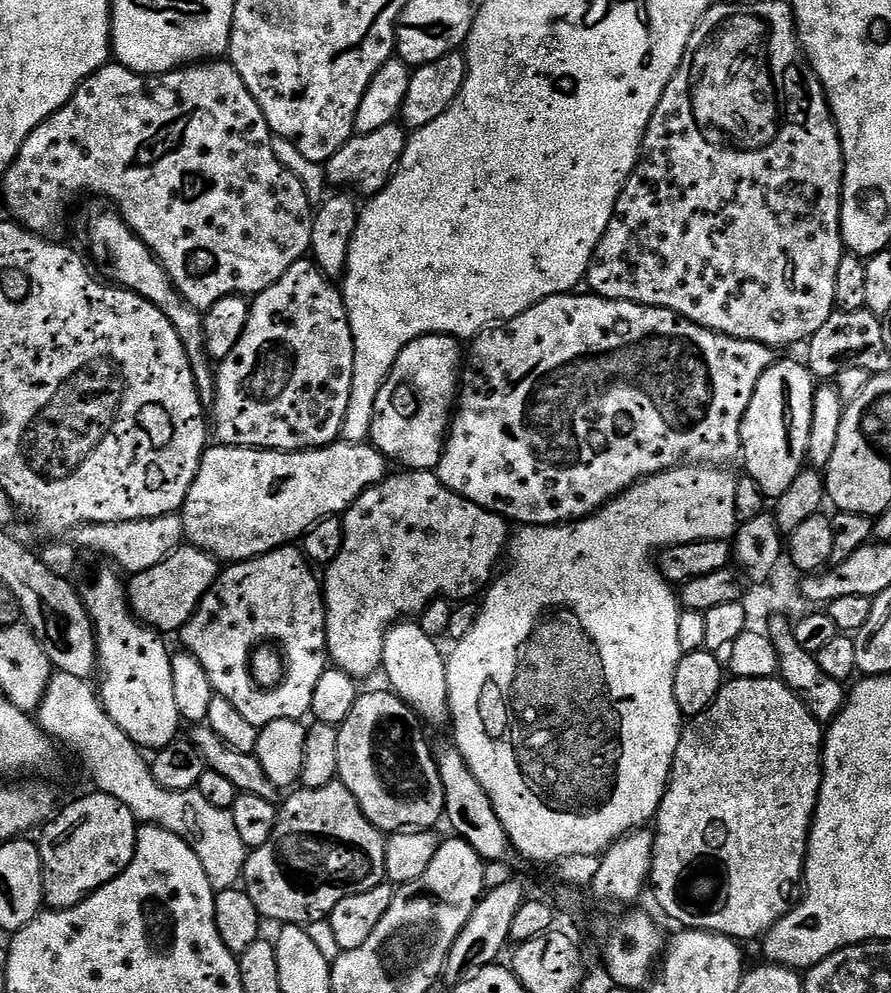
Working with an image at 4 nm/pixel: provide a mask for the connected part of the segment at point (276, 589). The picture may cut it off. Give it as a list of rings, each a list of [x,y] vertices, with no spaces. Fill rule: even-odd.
[[[285,546],[282,548],[276,548],[273,552],[267,552],[266,554],[262,554],[261,556],[256,556],[253,560],[242,560],[239,562],[232,562],[227,565],[221,571],[220,575],[216,577],[215,582],[212,583],[212,589],[208,591],[208,593],[200,599],[200,604],[196,608],[196,612],[193,616],[190,617],[185,623],[184,627],[180,629],[178,633],[178,639],[181,640],[183,651],[190,653],[194,658],[198,658],[198,662],[202,662],[202,670],[206,670],[206,678],[210,678],[210,682],[212,683],[212,691],[217,696],[221,696],[222,698],[226,698],[226,702],[230,702],[230,706],[234,706],[234,710],[238,710],[238,714],[242,714],[242,718],[246,718],[246,722],[250,722],[253,724],[255,728],[258,730],[261,728],[265,728],[270,722],[274,722],[275,720],[299,720],[303,721],[305,717],[309,715],[312,711],[312,699],[314,698],[314,686],[318,686],[318,678],[322,678],[322,674],[326,671],[326,669],[330,666],[330,657],[328,654],[328,639],[326,638],[326,614],[324,613],[324,594],[322,591],[321,581],[318,579],[318,576],[315,576],[313,565],[310,563],[307,556],[304,555],[303,551],[299,547],[296,546]],[[261,642],[275,642],[278,645],[280,652],[283,655],[284,663],[286,665],[284,669],[284,677],[282,678],[279,685],[276,688],[266,688],[263,689],[261,687],[257,687],[255,681],[252,680],[251,670],[249,668],[249,657],[252,655],[252,651],[257,647]]]

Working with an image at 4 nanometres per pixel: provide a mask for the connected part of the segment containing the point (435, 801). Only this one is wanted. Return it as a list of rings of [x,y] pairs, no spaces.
[[[383,691],[357,695],[350,714],[339,725],[339,783],[354,794],[364,817],[381,833],[435,829],[444,816],[437,757],[424,741],[425,729],[416,713],[391,691]]]

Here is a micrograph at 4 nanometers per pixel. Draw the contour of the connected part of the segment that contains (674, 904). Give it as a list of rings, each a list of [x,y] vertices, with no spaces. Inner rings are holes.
[[[773,677],[732,678],[721,687],[714,702],[704,712],[691,717],[683,725],[678,750],[674,754],[672,775],[668,789],[656,811],[654,835],[656,841],[652,847],[652,870],[650,888],[656,891],[656,900],[660,908],[672,920],[688,930],[702,932],[721,932],[737,942],[763,937],[790,910],[788,899],[792,896],[792,887],[798,884],[804,870],[804,857],[808,855],[808,831],[812,828],[812,815],[816,812],[816,799],[820,797],[820,783],[824,777],[825,729],[815,720],[804,704],[804,699],[783,680]]]

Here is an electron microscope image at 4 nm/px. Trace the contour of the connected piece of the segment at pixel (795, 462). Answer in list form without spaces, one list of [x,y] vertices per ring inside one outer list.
[[[777,359],[758,378],[754,398],[740,423],[740,456],[747,479],[759,486],[765,497],[778,498],[790,490],[790,482],[805,467],[810,442],[817,385],[803,363]]]

